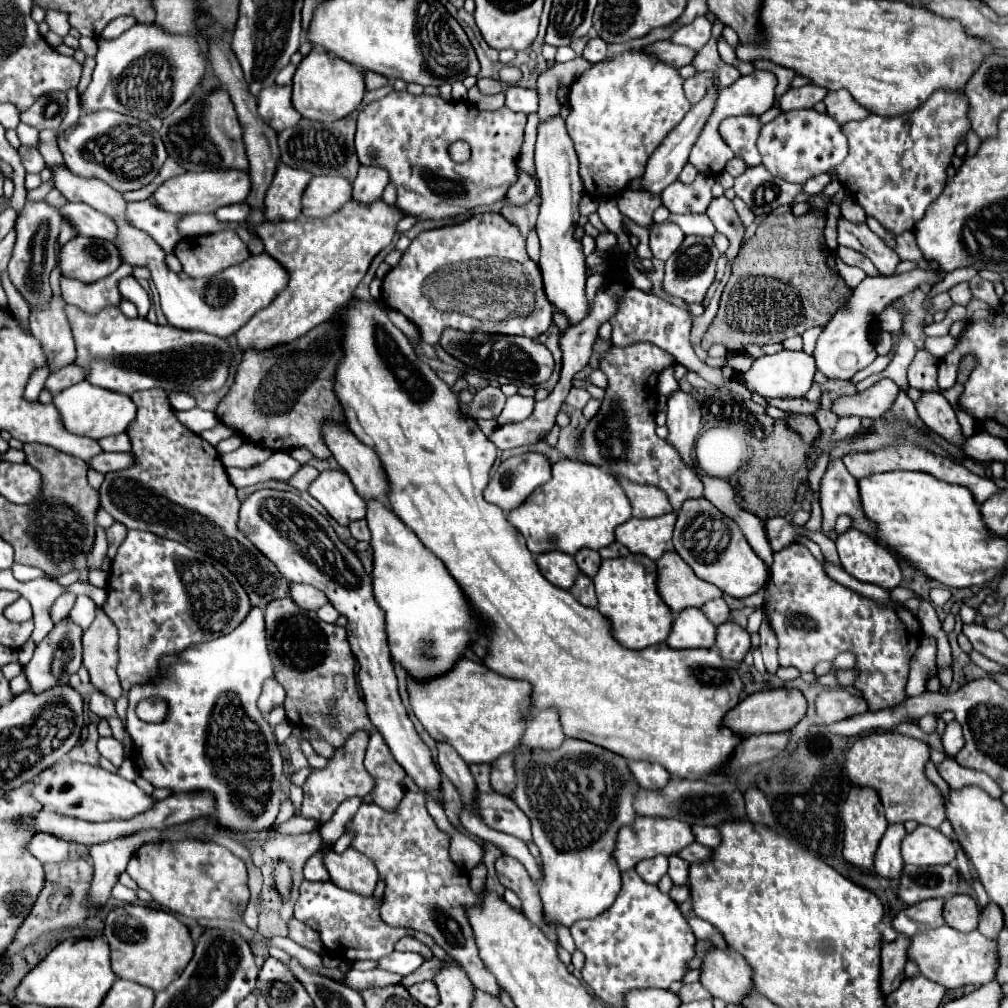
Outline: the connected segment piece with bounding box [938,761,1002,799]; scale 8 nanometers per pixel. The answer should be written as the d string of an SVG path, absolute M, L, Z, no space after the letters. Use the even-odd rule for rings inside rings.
M944 761L944 763L938 767L938 773L940 773L942 779L950 785L950 789L962 789L962 787L968 787L968 785L976 785L976 787L984 789L988 795L992 795L994 799L1002 795L1000 787L998 787L986 773L960 767L958 763Z

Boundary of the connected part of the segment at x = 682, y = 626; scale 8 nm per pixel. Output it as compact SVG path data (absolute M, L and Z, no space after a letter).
M688 607L676 615L666 643L672 649L714 647L714 633L716 627L706 619L704 613L696 607Z

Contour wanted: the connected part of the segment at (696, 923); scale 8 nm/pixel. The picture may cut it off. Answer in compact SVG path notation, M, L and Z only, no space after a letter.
M695 916L690 918L688 922L697 939L710 939L717 948L721 950L725 950L727 948L727 943L720 932L713 925L708 923L708 921Z

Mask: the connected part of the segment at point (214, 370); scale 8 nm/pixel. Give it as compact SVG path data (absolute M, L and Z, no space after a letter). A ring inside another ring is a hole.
M67 305L67 318L76 348L76 363L88 371L88 381L92 385L118 391L124 395L132 395L134 391L160 387L164 391L184 391L184 393L216 393L228 381L228 369L232 361L232 347L228 339L216 339L216 335L204 331L186 331L174 325L158 325L150 323L144 317L128 319L122 315L120 307L108 307L100 311L100 315L84 315L84 311Z

